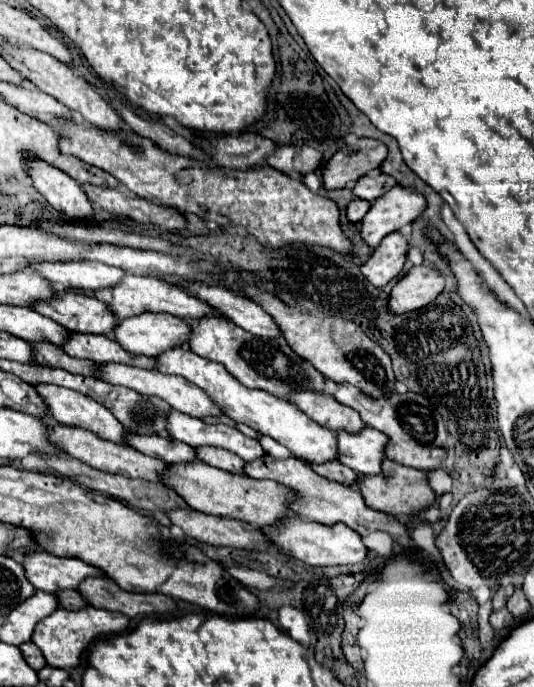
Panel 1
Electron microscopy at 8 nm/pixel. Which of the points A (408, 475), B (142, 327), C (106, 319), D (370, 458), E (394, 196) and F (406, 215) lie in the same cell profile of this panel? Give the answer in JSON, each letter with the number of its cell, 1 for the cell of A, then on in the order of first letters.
{"A":1,"B":2,"C":3,"D":4,"E":5,"F":5}

